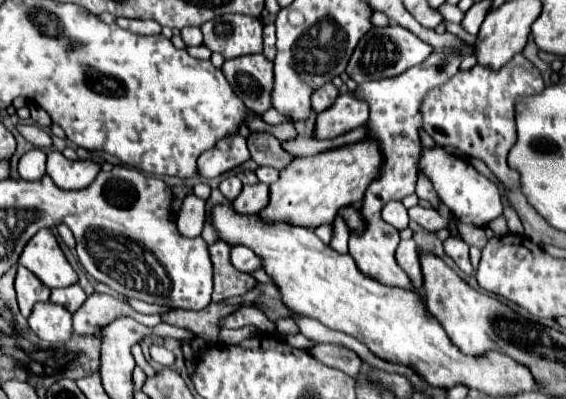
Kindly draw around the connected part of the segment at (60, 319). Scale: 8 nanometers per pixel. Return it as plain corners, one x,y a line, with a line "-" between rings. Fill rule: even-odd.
52,301
36,303
28,325
44,341
68,341
72,335
72,313

